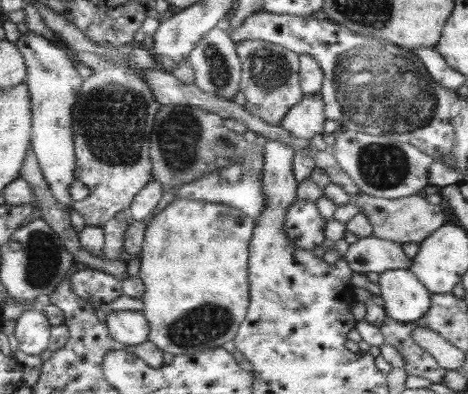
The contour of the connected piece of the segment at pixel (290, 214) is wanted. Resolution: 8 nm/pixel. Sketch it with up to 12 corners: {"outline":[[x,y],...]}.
{"outline":[[297,198],[285,232],[313,251],[324,242],[326,221],[313,201]]}

